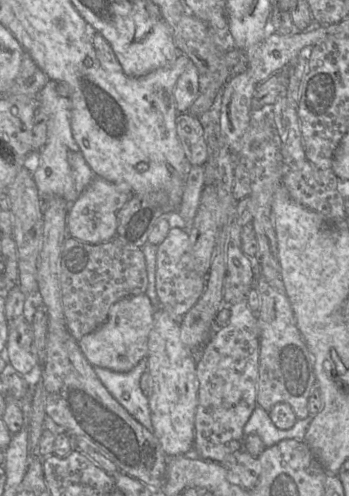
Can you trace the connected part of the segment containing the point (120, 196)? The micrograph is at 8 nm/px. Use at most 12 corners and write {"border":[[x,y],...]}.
{"border":[[95,176],[70,204],[67,236],[89,244],[114,239],[132,194]]}

